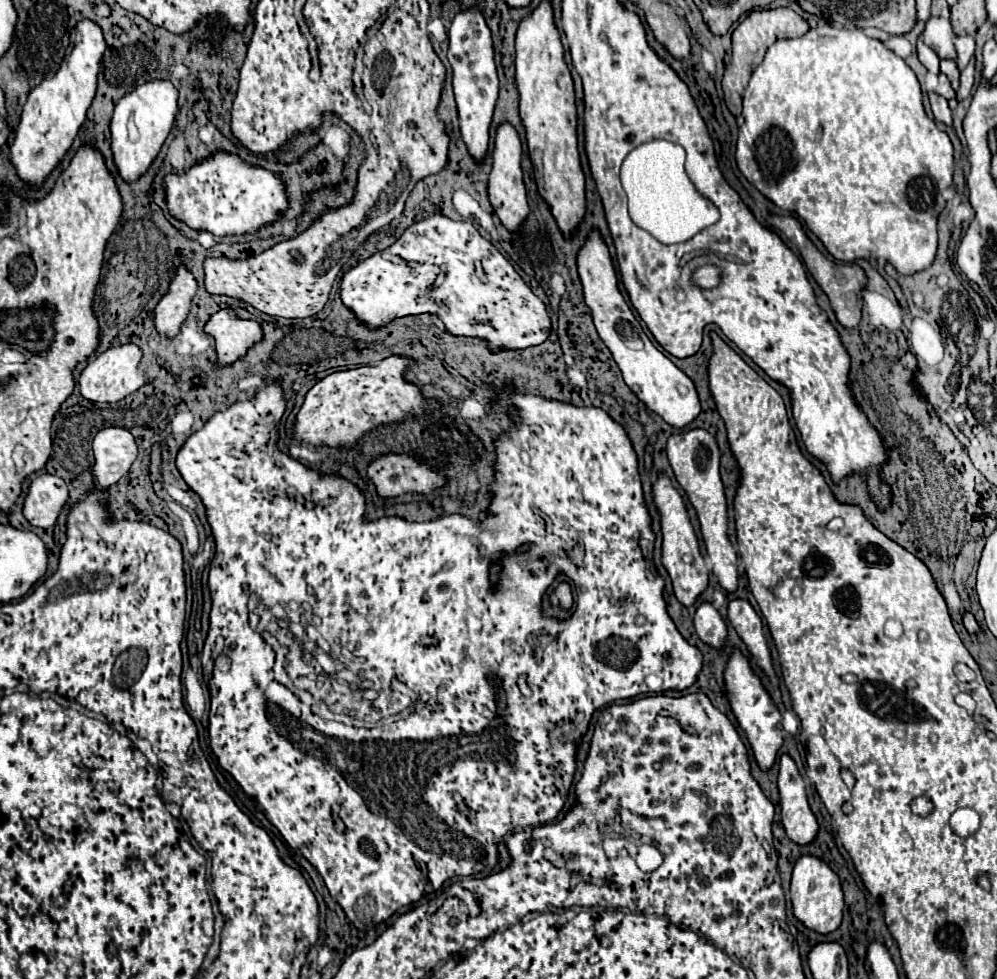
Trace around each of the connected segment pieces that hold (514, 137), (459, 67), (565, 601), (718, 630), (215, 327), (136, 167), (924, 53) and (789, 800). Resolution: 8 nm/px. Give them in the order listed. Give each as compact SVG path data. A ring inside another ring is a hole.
M510 122L500 124L496 128L496 142L494 142L494 150L492 150L492 170L490 170L488 194L490 194L490 202L494 206L494 212L498 214L500 222L508 230L516 230L516 226L520 226L520 222L524 222L524 214L528 214L528 200L526 200L526 188L522 182L520 158L522 158L522 142L520 142L516 128Z
M477 6L466 12L458 12L454 16L452 26L448 30L448 40L450 40L448 62L452 66L452 86L454 86L458 114L460 114L460 132L470 154L476 160L482 160L488 150L488 140L490 140L488 128L498 98L498 74L496 74L490 28Z
M560 584L560 586L556 588L556 596L560 598L562 608L572 608L574 600L572 600L572 588L570 588L570 584Z
M702 602L694 614L694 628L702 642L714 648L722 648L726 640L726 624L718 610L710 602Z
M230 308L212 314L204 330L216 340L218 364L222 366L236 362L236 358L242 358L248 346L256 344L262 338L258 322L240 320Z
M148 80L142 86L128 92L124 98L120 98L110 122L110 130L114 162L118 166L120 176L126 182L138 180L148 170L148 166L152 164L152 160L156 158L164 140L170 134L176 112L178 112L178 90L170 80Z
M918 40L918 44L916 44L916 48L918 48L918 58L920 58L920 62L932 72L932 74L940 74L940 58L936 56L936 52L934 50L928 50L928 46L924 46L924 42L920 42Z
M788 754L780 756L778 790L780 790L780 806L782 806L782 824L786 834L796 844L812 842L818 832L818 822L810 810L804 790L804 780L796 768L796 762Z

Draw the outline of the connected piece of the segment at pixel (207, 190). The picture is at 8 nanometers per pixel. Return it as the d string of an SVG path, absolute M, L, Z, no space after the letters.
M222 148L214 150L200 164L190 166L184 174L170 172L162 178L166 206L172 218L192 230L206 230L214 236L254 234L276 222L288 210L286 186L280 174L244 162L238 154Z

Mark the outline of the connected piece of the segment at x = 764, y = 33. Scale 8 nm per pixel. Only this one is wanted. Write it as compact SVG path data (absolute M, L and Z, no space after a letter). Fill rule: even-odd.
M774 8L774 10L754 10L748 14L748 18L738 24L738 28L732 32L732 60L724 70L724 78L722 78L722 90L724 90L724 102L728 106L728 110L738 116L742 112L742 94L744 88L748 86L748 80L752 76L752 72L756 70L756 66L764 60L764 54L768 50L770 44L774 44L774 40L778 38L796 38L796 36L804 36L808 32L808 22L798 16L792 8Z

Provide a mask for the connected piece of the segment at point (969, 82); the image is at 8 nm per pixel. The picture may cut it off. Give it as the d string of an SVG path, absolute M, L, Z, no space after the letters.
M972 56L970 64L960 72L960 92L958 98L964 100L972 94L972 86L974 86L974 74L976 74L976 58Z

